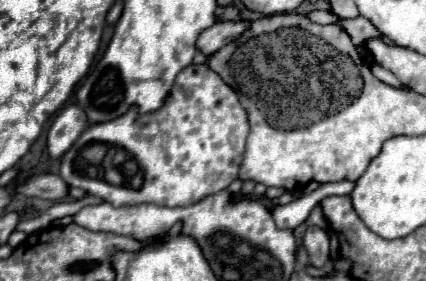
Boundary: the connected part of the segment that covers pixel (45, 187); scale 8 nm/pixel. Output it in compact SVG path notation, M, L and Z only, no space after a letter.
M42 174L20 184L18 190L26 196L46 198L46 200L64 200L68 196L68 184L58 174Z

